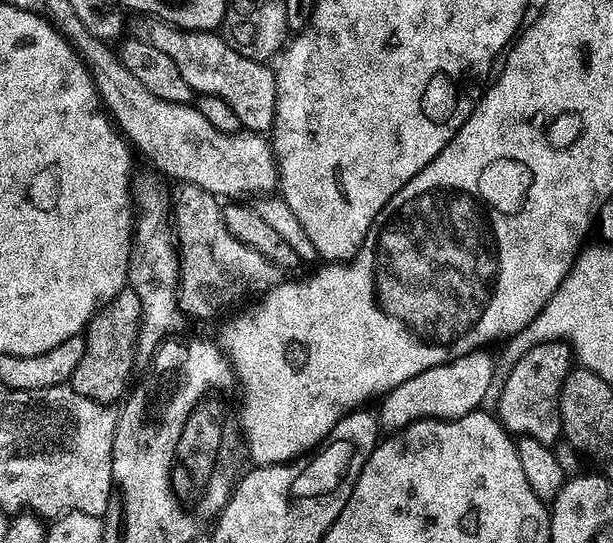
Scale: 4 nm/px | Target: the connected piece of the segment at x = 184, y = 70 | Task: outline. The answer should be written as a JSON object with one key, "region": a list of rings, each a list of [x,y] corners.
{"region":[[[163,22],[149,24],[152,25],[146,33],[148,43],[173,60],[174,66],[178,66],[178,74],[186,78],[186,86],[190,86],[193,93],[200,96],[217,96],[219,100],[224,100],[226,106],[238,118],[241,129],[255,134],[271,133],[272,124],[276,121],[276,73],[267,63],[240,56],[220,34],[197,34],[178,28],[175,24]]]}

